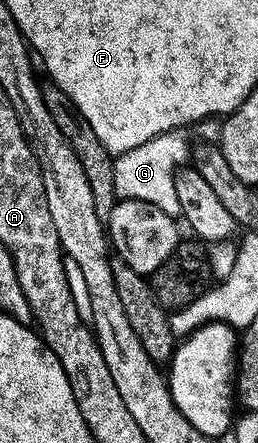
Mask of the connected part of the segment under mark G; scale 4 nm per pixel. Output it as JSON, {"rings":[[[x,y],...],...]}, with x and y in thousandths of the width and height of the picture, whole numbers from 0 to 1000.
{"rings":[[[702,293],[655,296],[647,305],[605,309],[504,345],[453,352],[442,379],[461,451],[558,454],[601,463],[605,472],[636,472],[636,481],[702,488],[698,451],[682,440],[682,400],[694,379],[717,379],[744,359],[744,323],[705,305],[717,302]]]}

